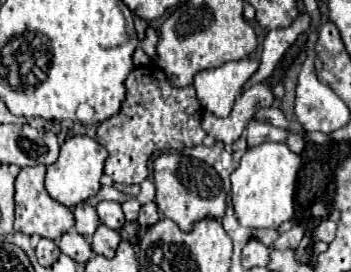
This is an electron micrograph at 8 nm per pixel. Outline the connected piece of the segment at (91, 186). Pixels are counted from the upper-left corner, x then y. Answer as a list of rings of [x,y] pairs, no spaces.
[[[75,136],[65,140],[61,144],[59,160],[47,166],[45,188],[49,196],[67,208],[75,208],[77,204],[93,198],[101,190],[101,176],[103,176],[107,156],[109,156],[107,150],[89,136]]]

